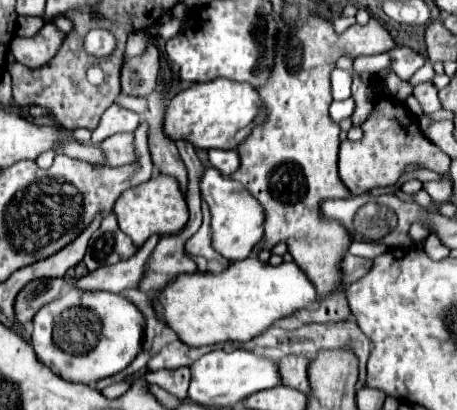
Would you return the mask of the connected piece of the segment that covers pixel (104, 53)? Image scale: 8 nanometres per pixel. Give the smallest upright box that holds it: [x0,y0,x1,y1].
[84,29,116,57]

